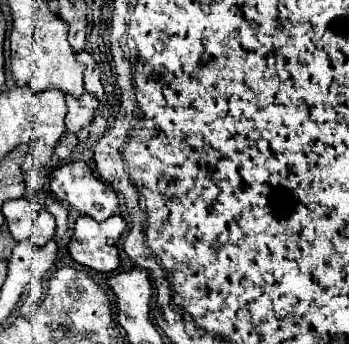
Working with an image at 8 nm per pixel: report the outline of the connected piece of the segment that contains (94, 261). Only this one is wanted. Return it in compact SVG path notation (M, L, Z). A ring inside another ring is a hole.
M116 214L104 222L80 216L72 240L68 244L70 256L88 268L98 272L114 272L120 266L116 242L126 230L126 220Z

